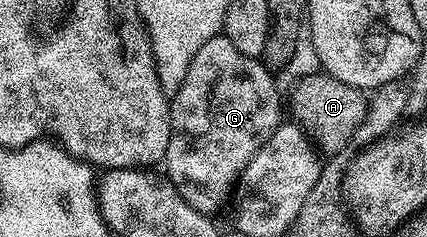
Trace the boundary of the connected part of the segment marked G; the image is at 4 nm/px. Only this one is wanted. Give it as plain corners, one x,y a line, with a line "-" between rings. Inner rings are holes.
224,35
207,39
207,43
195,51
195,59
191,59
179,91
172,94
169,102
170,134
163,162
164,176
169,178
183,200
195,207
195,211
214,215
228,201
230,204
241,172
282,124
281,93
272,76
274,74
258,58
243,55
243,51

